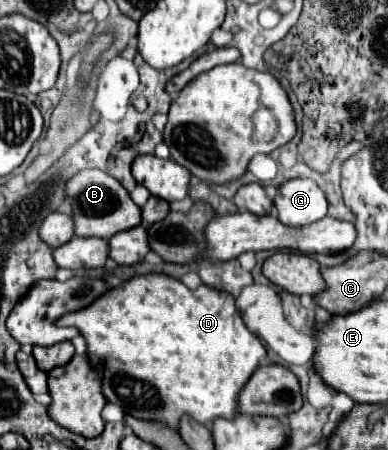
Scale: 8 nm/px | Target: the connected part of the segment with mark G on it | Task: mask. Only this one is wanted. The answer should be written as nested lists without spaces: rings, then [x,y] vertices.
[[[305,178],[287,180],[275,196],[277,218],[287,226],[307,226],[327,216],[327,198],[323,190]]]

